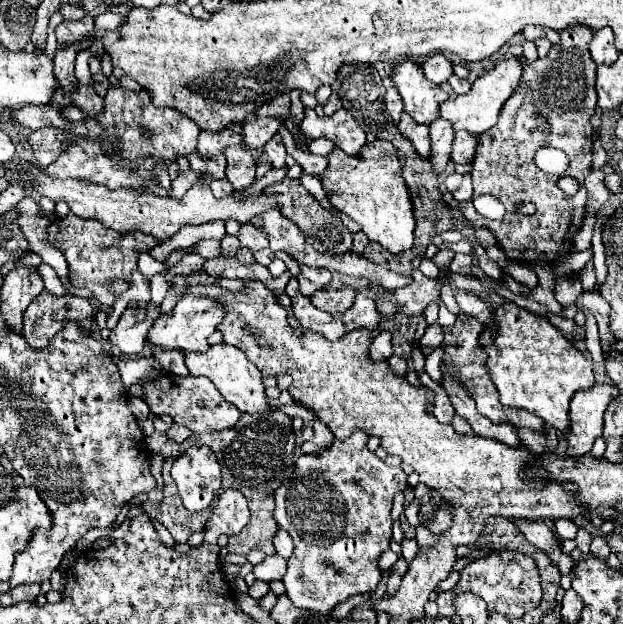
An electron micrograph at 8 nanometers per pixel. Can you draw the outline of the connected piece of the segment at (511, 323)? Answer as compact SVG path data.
M514 303L500 305L496 321L486 325L480 335L480 345L488 353L486 367L500 393L500 403L508 407L522 407L542 417L546 425L568 433L568 409L576 391L594 385L592 361L586 359L546 317L520 309Z

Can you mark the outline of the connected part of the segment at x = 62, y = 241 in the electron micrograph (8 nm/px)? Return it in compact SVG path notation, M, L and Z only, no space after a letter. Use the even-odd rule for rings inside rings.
M68 213L62 219L56 219L48 227L48 241L54 243L58 249L62 249L68 267L70 267L70 281L74 287L86 287L92 291L92 295L102 303L102 305L114 305L116 295L108 289L110 281L114 277L124 277L126 281L132 279L132 273L136 271L136 263L142 251L150 253L160 241L152 235L144 233L128 233L128 235L118 235L116 231L100 225L96 219L82 219L76 217L74 213Z

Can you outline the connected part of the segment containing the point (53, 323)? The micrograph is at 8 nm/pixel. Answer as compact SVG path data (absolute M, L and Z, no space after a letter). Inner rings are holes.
M42 291L24 311L24 323L22 323L22 337L36 349L44 349L48 347L48 343L52 341L52 337L56 337L56 333L60 333L60 329L64 329L64 325L68 323L78 323L80 329L90 331L92 323L94 323L94 309L92 303L88 299L82 297L70 297L70 295L62 295L56 297L48 291Z

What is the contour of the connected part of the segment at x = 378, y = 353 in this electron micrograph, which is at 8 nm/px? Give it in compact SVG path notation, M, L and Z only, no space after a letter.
M382 331L370 347L370 359L372 361L388 361L394 355L394 345L392 345L392 333Z

